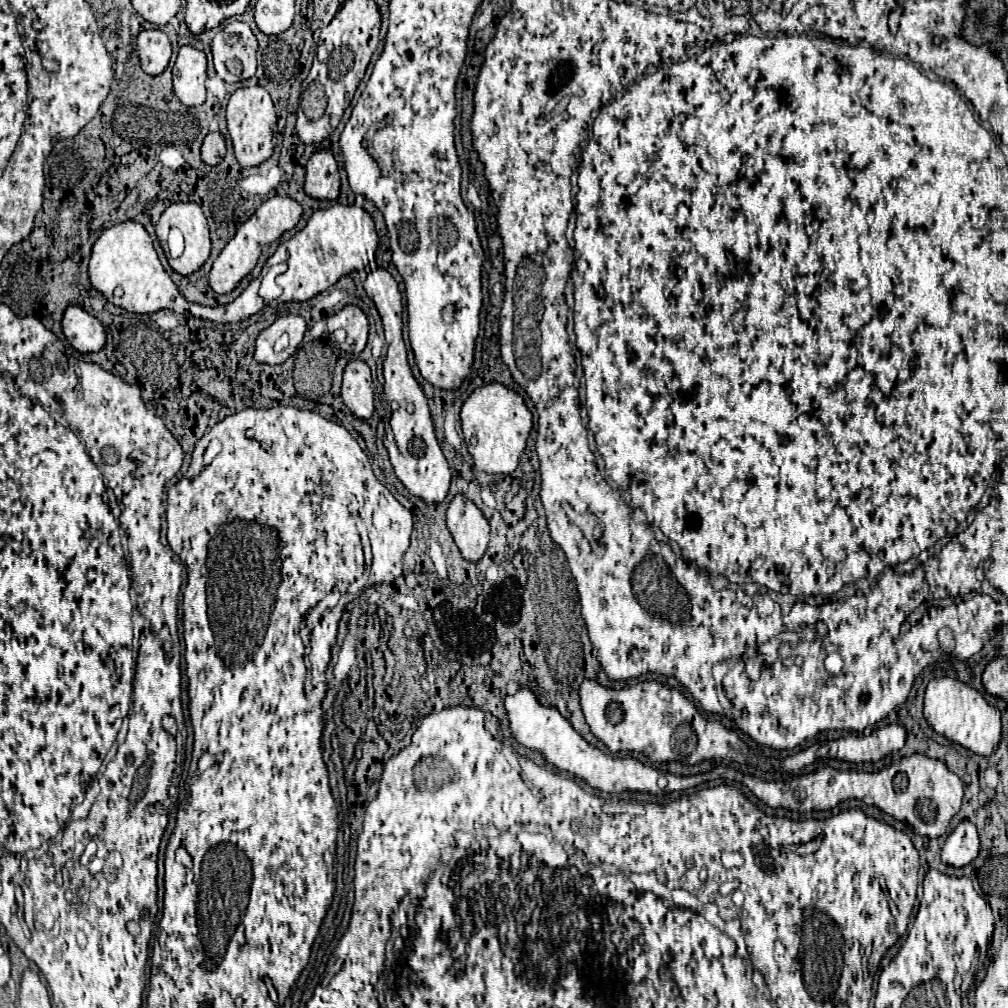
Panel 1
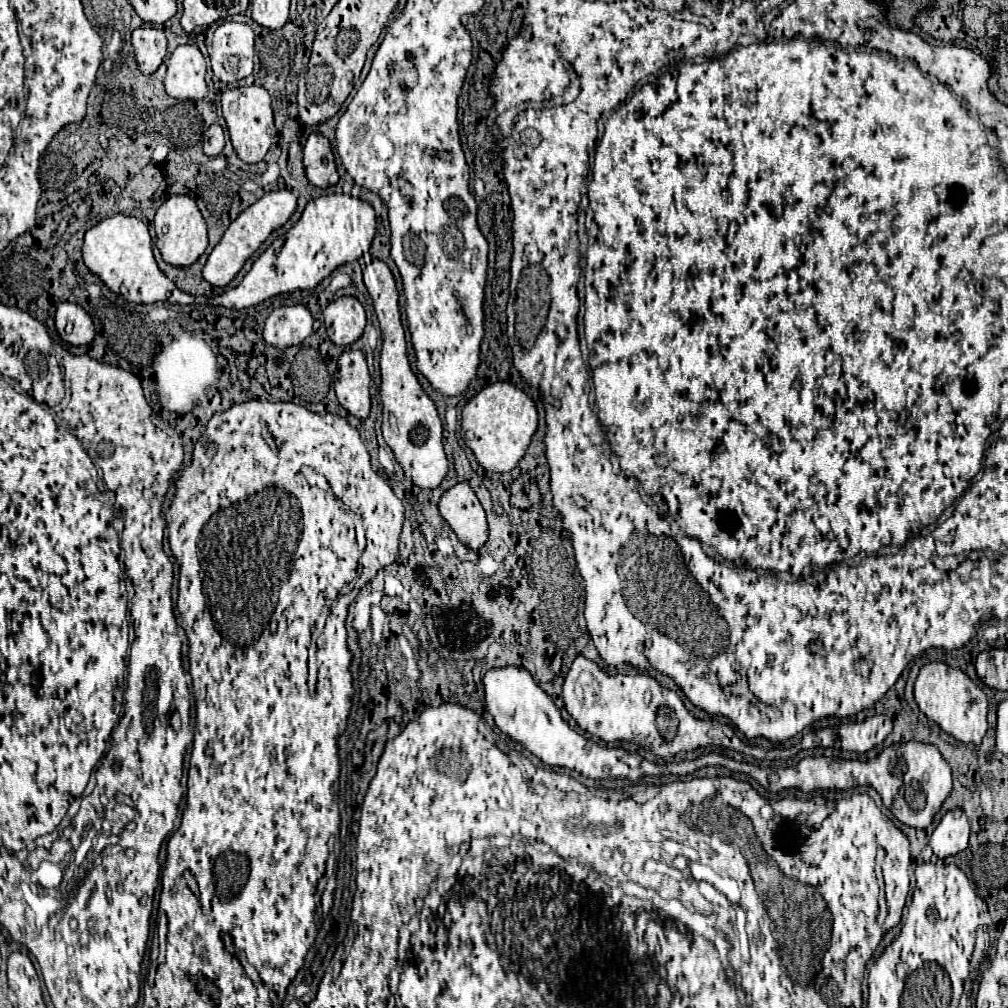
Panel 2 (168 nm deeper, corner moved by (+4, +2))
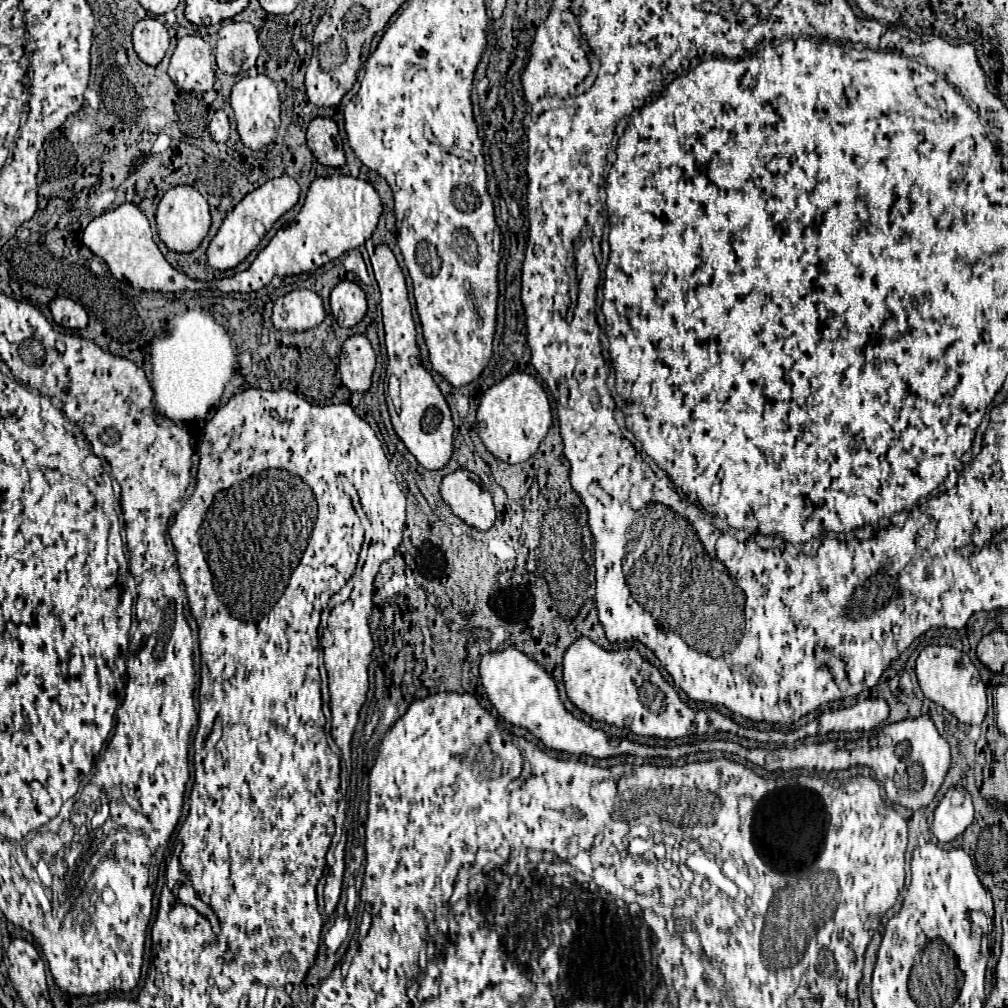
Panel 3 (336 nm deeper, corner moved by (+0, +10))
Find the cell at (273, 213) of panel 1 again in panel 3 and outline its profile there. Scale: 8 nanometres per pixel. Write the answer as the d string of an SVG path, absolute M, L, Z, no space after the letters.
M286 174L280 178L272 178L260 188L256 188L254 192L246 194L244 200L232 212L228 212L218 234L210 242L208 252L206 252L208 264L216 270L230 270L238 266L260 244L262 236L272 228L272 224L298 202L298 196L300 196L300 188L296 180Z

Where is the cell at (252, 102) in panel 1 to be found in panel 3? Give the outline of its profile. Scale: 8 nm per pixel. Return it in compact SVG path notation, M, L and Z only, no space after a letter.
M258 74L254 78L250 76L240 78L232 88L230 104L232 104L236 128L244 146L248 146L250 150L260 150L272 142L280 126L280 98L278 98L276 84L268 76Z

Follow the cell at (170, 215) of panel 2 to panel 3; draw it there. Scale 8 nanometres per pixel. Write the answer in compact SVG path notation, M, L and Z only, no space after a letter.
M192 186L170 188L158 204L156 228L158 228L160 240L166 244L168 250L184 252L184 254L196 250L210 230L210 210L208 210L206 198Z

